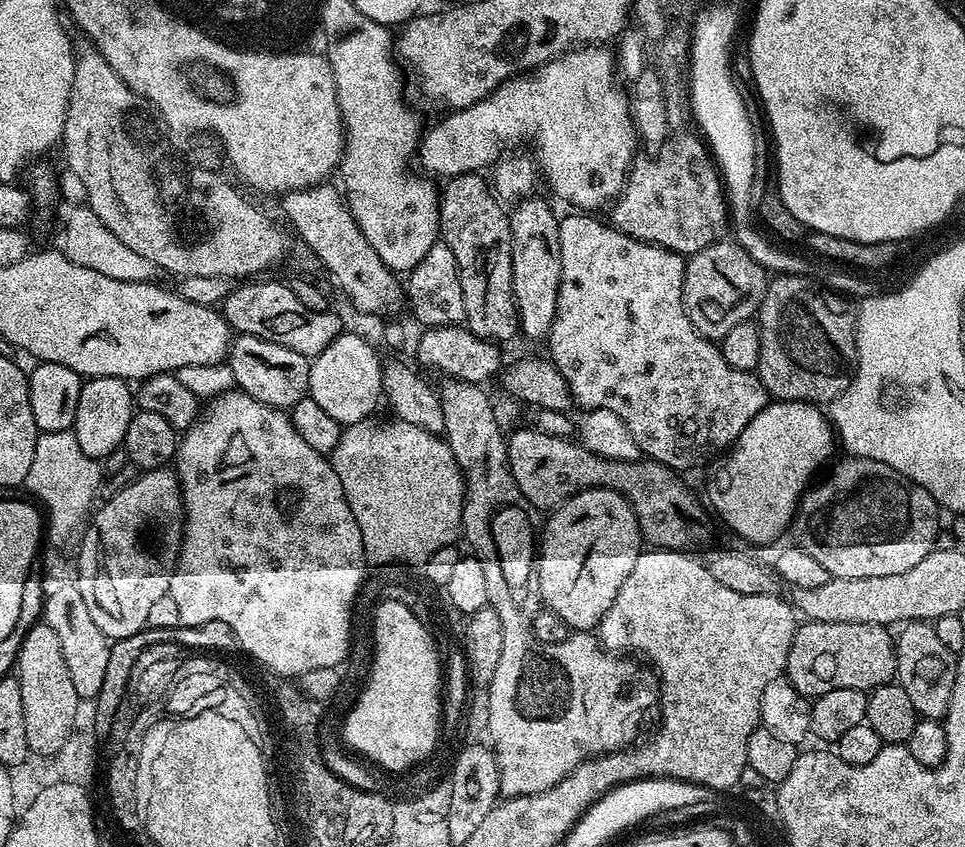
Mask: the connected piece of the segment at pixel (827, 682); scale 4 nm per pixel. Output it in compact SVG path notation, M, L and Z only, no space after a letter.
M810 620L797 627L790 642L786 679L794 686L794 690L809 698L839 688L871 690L880 684L889 683L895 674L894 636L883 624Z

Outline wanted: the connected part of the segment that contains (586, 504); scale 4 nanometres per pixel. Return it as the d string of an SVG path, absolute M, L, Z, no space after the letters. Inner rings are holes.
M588 488L569 496L547 517L548 525L538 540L538 559L535 561L534 584L540 587L543 607L549 608L558 618L562 618L572 630L592 630L600 619L614 606L622 582L630 578L634 562L638 562L642 551L642 537L638 518L628 505L628 500L620 492L609 488Z

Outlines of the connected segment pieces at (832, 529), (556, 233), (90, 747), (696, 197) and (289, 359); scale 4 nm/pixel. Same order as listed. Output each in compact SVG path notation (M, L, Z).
M845 455L843 459L841 464L833 463L827 469L825 480L817 479L803 493L796 511L792 513L791 543L804 548L810 558L826 566L829 577L882 578L882 574L902 574L910 570L910 566L918 566L926 554L934 551L936 534L942 528L936 499L897 468L861 456Z
M525 198L510 212L512 235L512 297L516 300L519 331L528 340L543 341L552 329L562 278L561 217L544 200Z
M80 700L77 705L77 713L74 714L74 726L66 742L62 744L53 757L48 759L36 753L28 753L25 761L18 762L17 766L9 768L10 792L13 795L15 813L24 815L30 810L39 794L46 790L46 786L56 784L58 781L70 782L72 785L91 787L96 774L96 760L100 741L95 729L95 700Z
M680 132L676 137L664 140L655 149L653 160L637 159L628 169L628 179L624 188L611 205L610 223L622 234L647 244L657 244L671 252L691 254L701 252L721 239L720 236L730 224L729 207L726 203L725 186L722 183L721 171L709 151L708 145L699 135L691 136Z
M240 334L233 339L226 363L232 368L235 387L239 391L258 398L258 402L272 408L291 410L300 399L308 395L309 357L286 346L278 346L257 336Z

